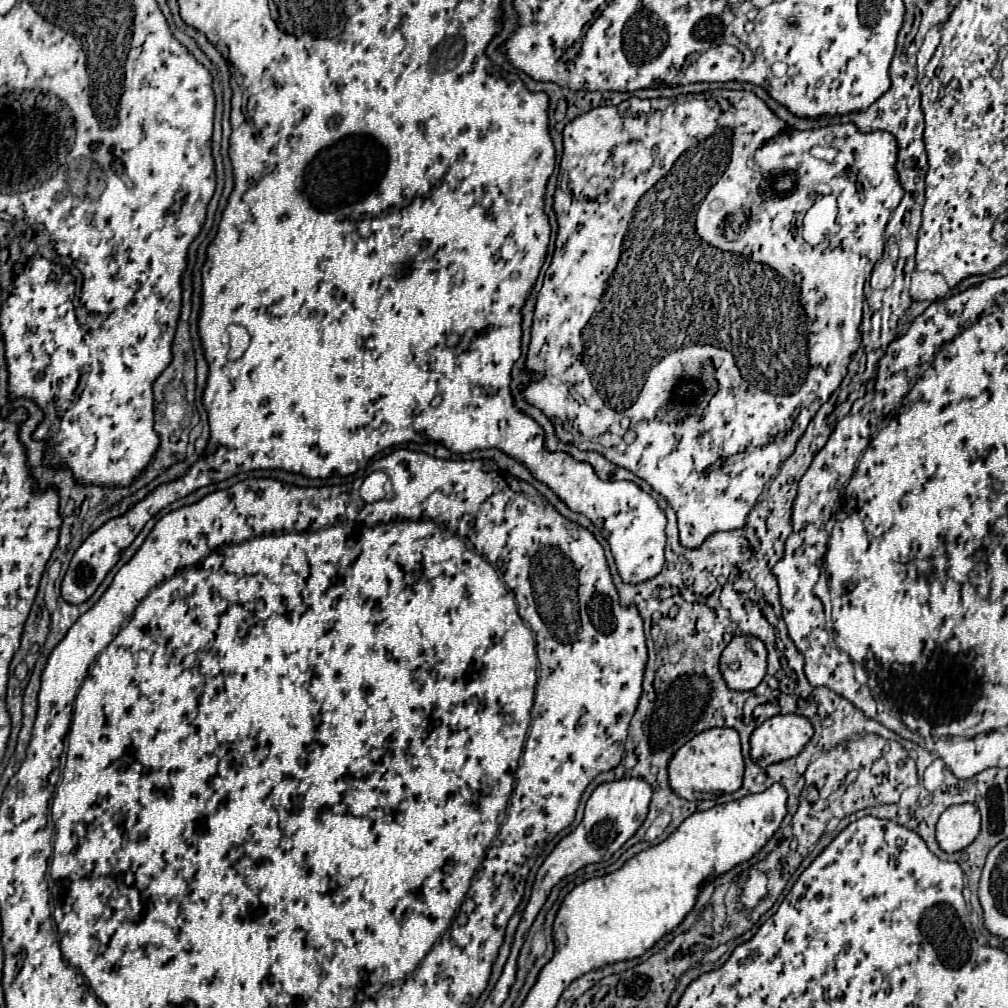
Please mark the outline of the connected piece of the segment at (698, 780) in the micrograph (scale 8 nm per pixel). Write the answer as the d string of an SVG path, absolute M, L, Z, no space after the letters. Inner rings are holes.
M714 727L696 735L684 747L680 747L680 751L676 751L672 763L668 765L668 773L672 789L688 801L704 801L714 799L720 793L738 791L744 777L744 757L738 733L734 729Z

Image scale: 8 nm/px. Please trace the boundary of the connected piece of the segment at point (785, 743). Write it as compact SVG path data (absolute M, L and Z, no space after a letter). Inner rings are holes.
M776 715L760 725L752 737L752 759L760 767L796 757L804 745L812 739L814 727L800 715Z

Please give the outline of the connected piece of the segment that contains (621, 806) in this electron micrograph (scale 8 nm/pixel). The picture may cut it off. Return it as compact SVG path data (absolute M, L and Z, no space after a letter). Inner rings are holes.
M620 779L620 781L612 781L612 783L602 783L596 787L596 791L592 793L592 797L586 803L586 811L584 811L584 819L582 823L568 835L564 837L554 851L546 857L546 861L542 863L536 881L534 881L534 889L532 889L532 897L528 901L528 907L524 911L524 917L516 930L511 951L506 961L506 967L502 971L502 977L498 979L496 987L492 989L490 997L484 1001L484 1005L502 1005L510 993L510 987L516 981L517 959L520 949L523 945L527 931L532 927L536 915L540 913L542 905L546 903L552 887L562 881L564 877L576 873L578 869L590 865L590 863L600 863L604 857L612 857L644 823L646 815L648 815L648 805L650 805L650 797L652 797L652 787L648 787L648 783L644 779Z

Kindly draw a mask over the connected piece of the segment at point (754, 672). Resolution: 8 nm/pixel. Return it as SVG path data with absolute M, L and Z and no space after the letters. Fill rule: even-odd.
M736 637L724 649L720 659L720 671L724 675L726 685L732 691L752 691L760 685L766 675L768 651L764 643L756 637ZM732 663L740 667L736 671L730 669Z

